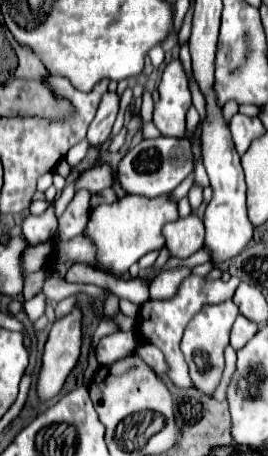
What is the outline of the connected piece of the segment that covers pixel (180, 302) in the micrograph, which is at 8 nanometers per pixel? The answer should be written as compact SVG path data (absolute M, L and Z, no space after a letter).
M189 275L177 295L173 299L167 299L167 301L153 301L149 299L147 303L141 305L139 309L139 315L137 315L137 323L135 323L135 335L143 337L141 341L143 343L151 343L155 347L159 347L165 355L165 361L169 365L169 379L177 385L177 387L191 387L191 377L189 377L189 368L185 359L183 359L183 353L181 353L180 343L181 337L183 337L183 331L187 327L187 323L205 307L205 305L217 305L217 303L223 303L227 299L233 297L235 289L239 285L239 279L237 277L231 277L227 283L221 281L221 279L215 279L215 281L209 281L205 277L199 277L199 275Z

